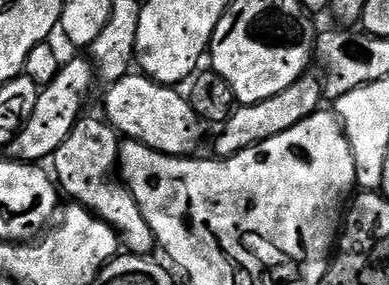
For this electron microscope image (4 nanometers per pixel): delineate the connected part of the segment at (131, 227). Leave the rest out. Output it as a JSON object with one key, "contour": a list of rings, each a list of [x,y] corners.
{"contour":[[[83,118],[78,121],[78,125],[72,130],[72,134],[68,134],[68,138],[64,138],[60,150],[56,150],[52,157],[52,175],[61,191],[70,195],[69,199],[75,204],[80,204],[86,208],[93,216],[97,216],[99,220],[103,220],[109,228],[114,229],[120,237],[120,244],[127,253],[149,257],[150,251],[155,251],[156,241],[152,234],[152,226],[148,226],[148,222],[144,218],[144,214],[140,210],[140,206],[136,202],[136,198],[132,198],[132,194],[126,188],[126,185],[117,179],[110,180],[110,175],[115,175],[118,166],[118,149],[120,147],[119,133],[115,132],[112,125],[105,119],[89,120]]]}

